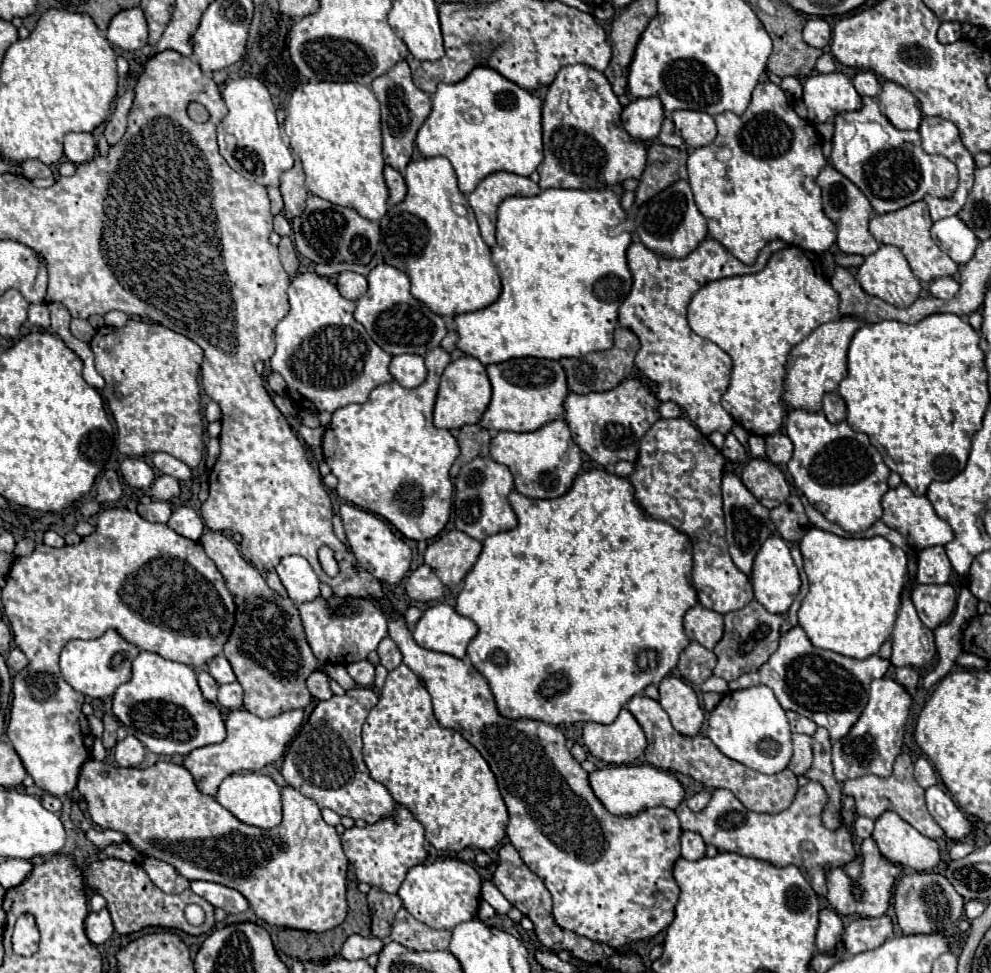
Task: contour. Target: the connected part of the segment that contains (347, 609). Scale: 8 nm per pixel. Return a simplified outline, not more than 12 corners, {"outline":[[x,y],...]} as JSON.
{"outline":[[368,599],[298,605],[322,665],[362,661],[388,635]]}

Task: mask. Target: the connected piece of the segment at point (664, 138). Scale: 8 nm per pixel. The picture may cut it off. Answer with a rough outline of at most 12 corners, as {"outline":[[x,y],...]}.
{"outline":[[670,117],[664,119],[658,139],[664,145],[686,149]]}

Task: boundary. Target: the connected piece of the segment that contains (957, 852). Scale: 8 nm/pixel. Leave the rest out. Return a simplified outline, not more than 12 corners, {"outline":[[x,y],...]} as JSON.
{"outline":[[962,841],[954,842],[949,855],[952,860],[961,859],[974,848]]}

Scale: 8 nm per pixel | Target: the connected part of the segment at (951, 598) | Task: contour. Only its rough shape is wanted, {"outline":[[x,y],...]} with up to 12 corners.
{"outline":[[916,585],[912,603],[934,629],[952,617],[952,585]]}

